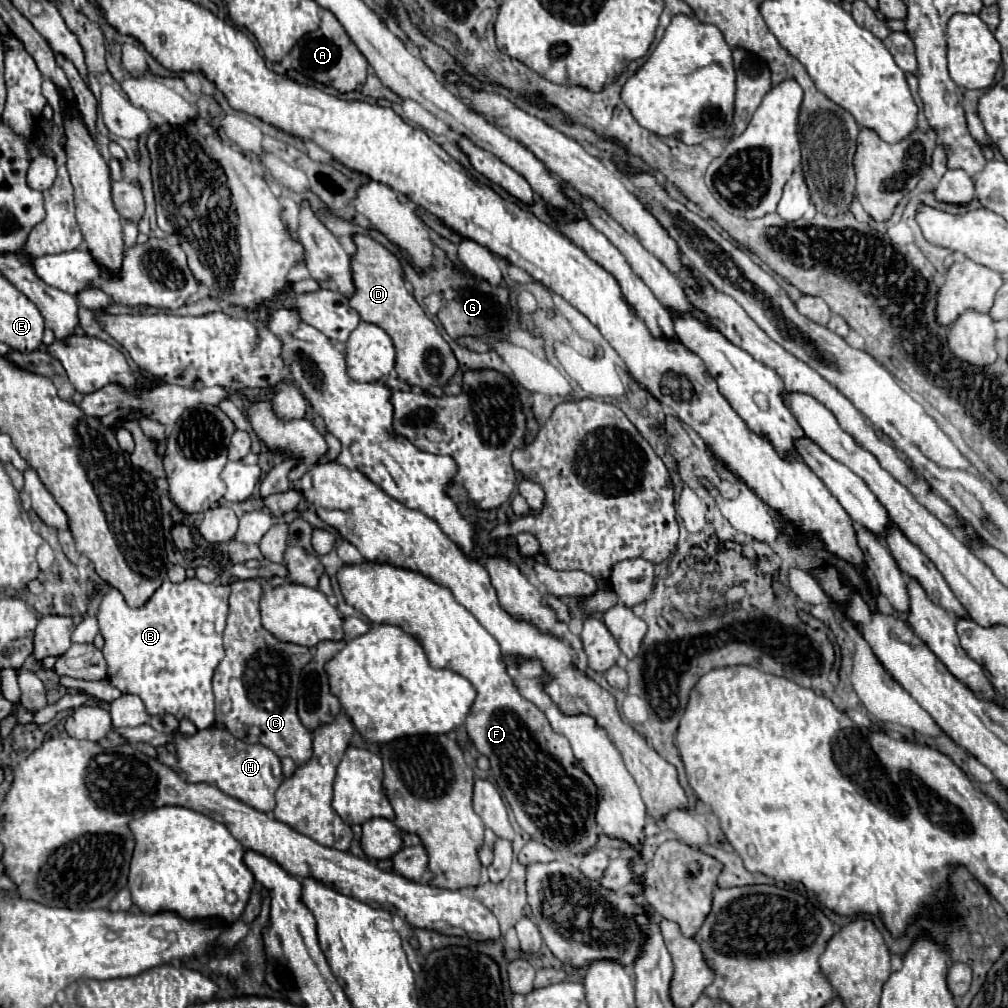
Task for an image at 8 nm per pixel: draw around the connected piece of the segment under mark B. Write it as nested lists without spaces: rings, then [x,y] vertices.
[[[196,577],[182,583],[164,581],[150,601],[140,609],[130,609],[118,589],[104,593],[96,619],[106,641],[102,651],[108,661],[108,681],[122,693],[138,695],[144,701],[148,715],[172,713],[176,719],[190,719],[196,729],[206,729],[216,723],[212,675],[224,657],[222,633],[228,615],[228,595],[230,585],[202,583]]]

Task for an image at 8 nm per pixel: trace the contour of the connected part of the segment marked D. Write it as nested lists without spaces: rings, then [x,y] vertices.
[[[356,235],[354,243],[358,247],[356,255],[352,257],[356,293],[350,299],[350,307],[358,311],[362,321],[374,323],[390,335],[396,347],[398,379],[402,379],[410,387],[420,387],[426,393],[430,387],[446,387],[458,369],[458,359],[454,357],[444,337],[438,333],[434,321],[426,317],[424,309],[406,289],[404,273],[398,259],[370,237]]]

